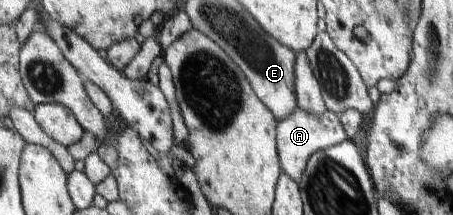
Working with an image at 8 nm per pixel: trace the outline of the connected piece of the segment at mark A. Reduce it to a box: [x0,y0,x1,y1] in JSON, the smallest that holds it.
[277,105,348,183]

